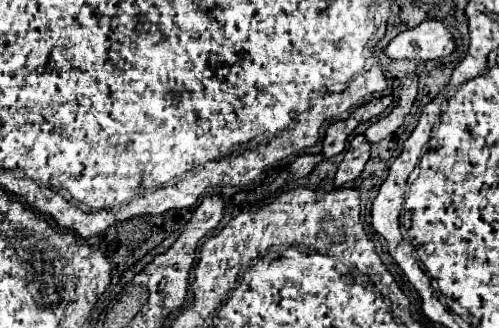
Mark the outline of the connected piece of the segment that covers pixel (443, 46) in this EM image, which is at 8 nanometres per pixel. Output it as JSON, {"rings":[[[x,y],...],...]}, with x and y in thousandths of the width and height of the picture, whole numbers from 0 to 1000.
{"rings":[[[850,64],[830,88],[806,95],[774,143],[782,180],[878,180],[914,149],[906,95],[886,64]]]}

